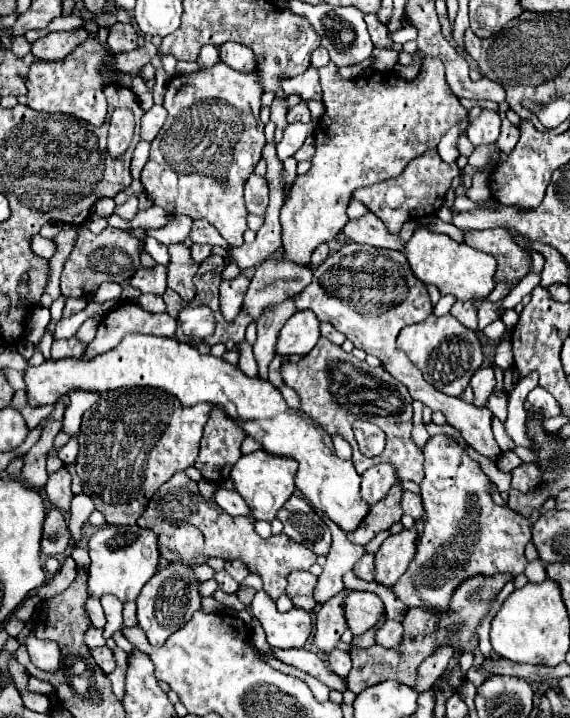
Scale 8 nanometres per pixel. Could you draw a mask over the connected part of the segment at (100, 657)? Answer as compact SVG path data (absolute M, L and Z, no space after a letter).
M108 646L94 648L94 650L92 650L92 656L94 656L96 664L104 670L104 674L108 674L108 672L112 672L112 670L116 668L116 666L114 666L114 654L112 654L112 650L110 650Z

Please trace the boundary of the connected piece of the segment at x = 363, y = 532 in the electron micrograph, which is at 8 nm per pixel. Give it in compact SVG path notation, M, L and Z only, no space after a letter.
M394 484L394 486L390 488L390 492L388 492L380 502L376 502L376 504L370 508L368 516L364 518L364 522L362 522L354 532L348 534L350 542L364 546L364 544L368 544L378 532L388 530L390 524L398 522L398 520L402 518L402 514L404 514L404 512L402 512L402 506L400 506L402 492L404 492L402 486L400 486L400 484Z

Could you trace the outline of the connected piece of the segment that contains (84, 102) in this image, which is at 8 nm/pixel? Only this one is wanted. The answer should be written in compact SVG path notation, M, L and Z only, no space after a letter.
M86 38L64 60L56 60L56 62L34 60L26 78L28 106L34 110L70 114L94 126L104 124L108 110L106 110L106 96L102 92L104 84L100 78L102 58L104 58L104 48L100 46L100 42L96 38Z

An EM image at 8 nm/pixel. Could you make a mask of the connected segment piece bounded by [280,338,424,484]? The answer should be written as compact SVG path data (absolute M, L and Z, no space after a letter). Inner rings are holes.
M320 338L316 348L312 348L308 356L304 356L296 364L286 362L284 370L280 368L280 374L284 384L296 390L296 394L300 396L300 410L316 420L316 424L322 426L330 436L340 434L352 446L352 464L358 474L364 474L370 466L390 462L396 466L400 480L412 480L416 484L422 482L424 456L412 440L412 398L408 394L408 388L402 382L394 380L382 366L370 368L366 362L356 360L352 354L346 354L340 346L328 342L326 338ZM356 420L374 422L386 432L388 446L384 454L376 458L360 454L352 434L352 422Z

